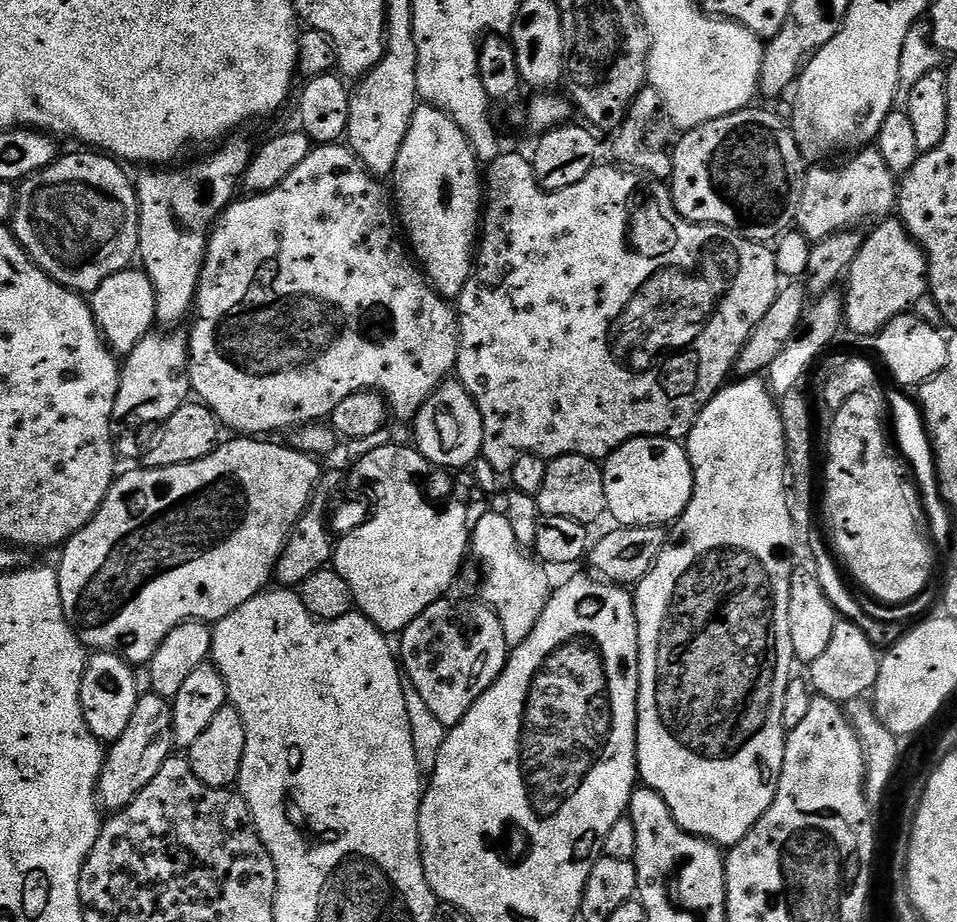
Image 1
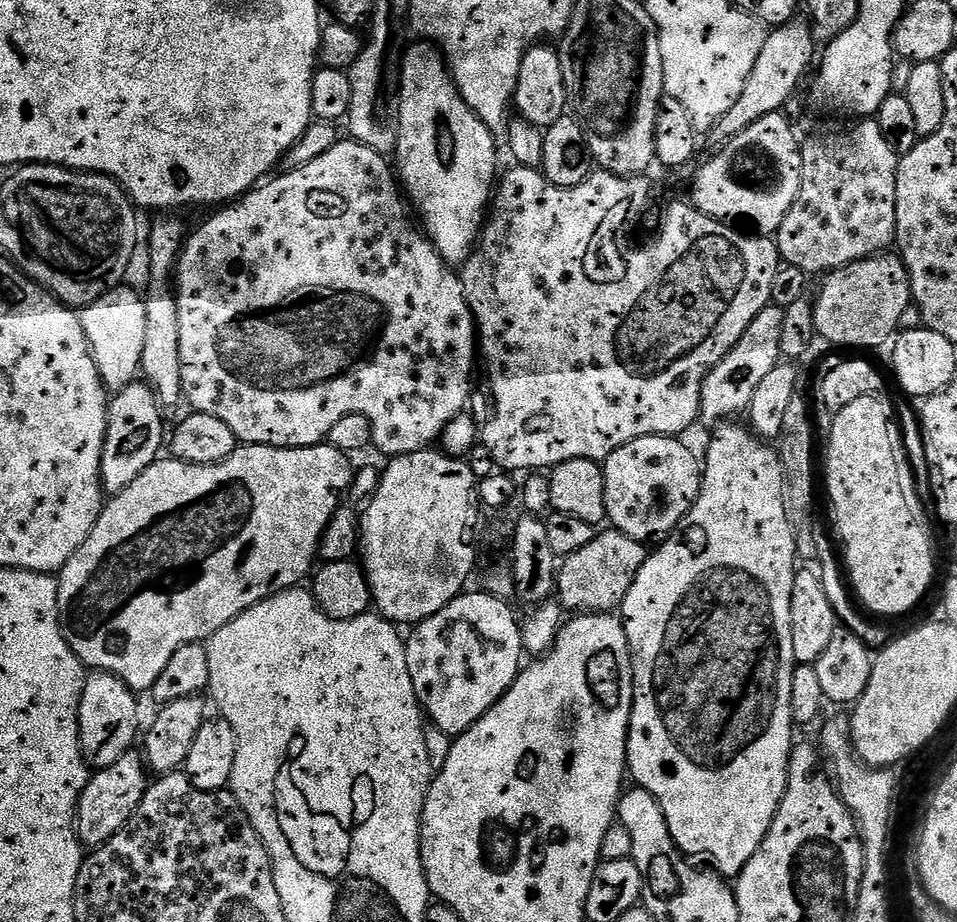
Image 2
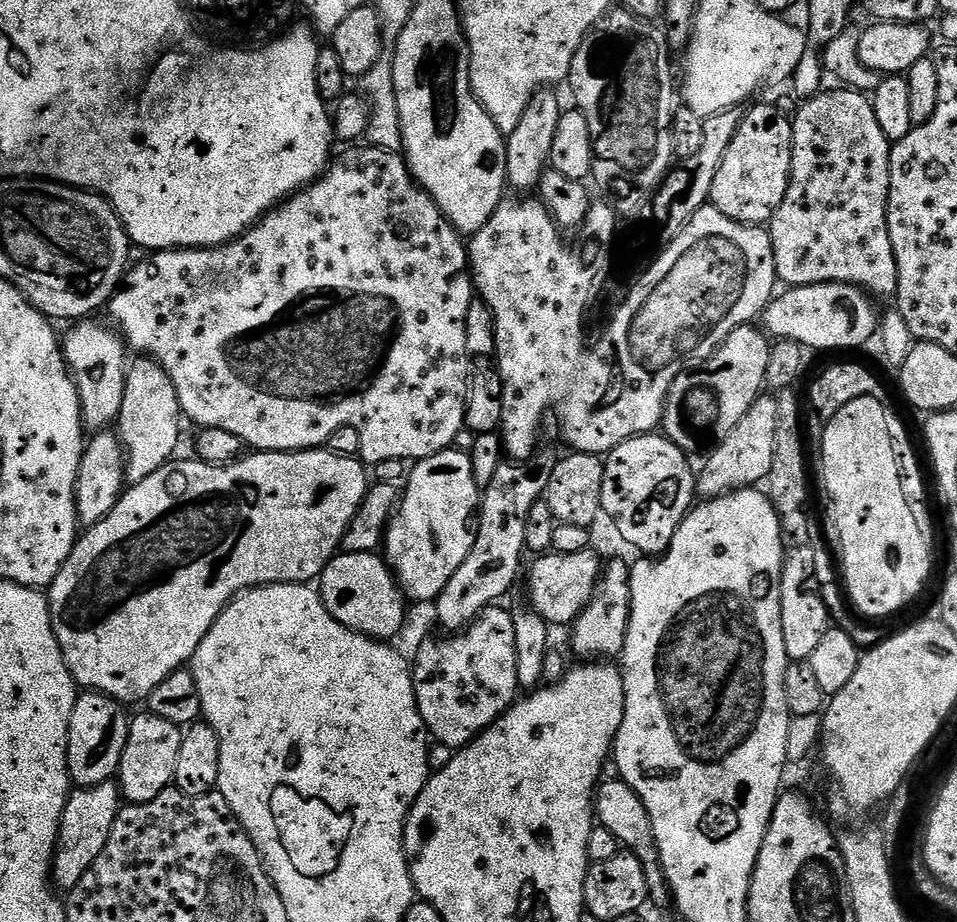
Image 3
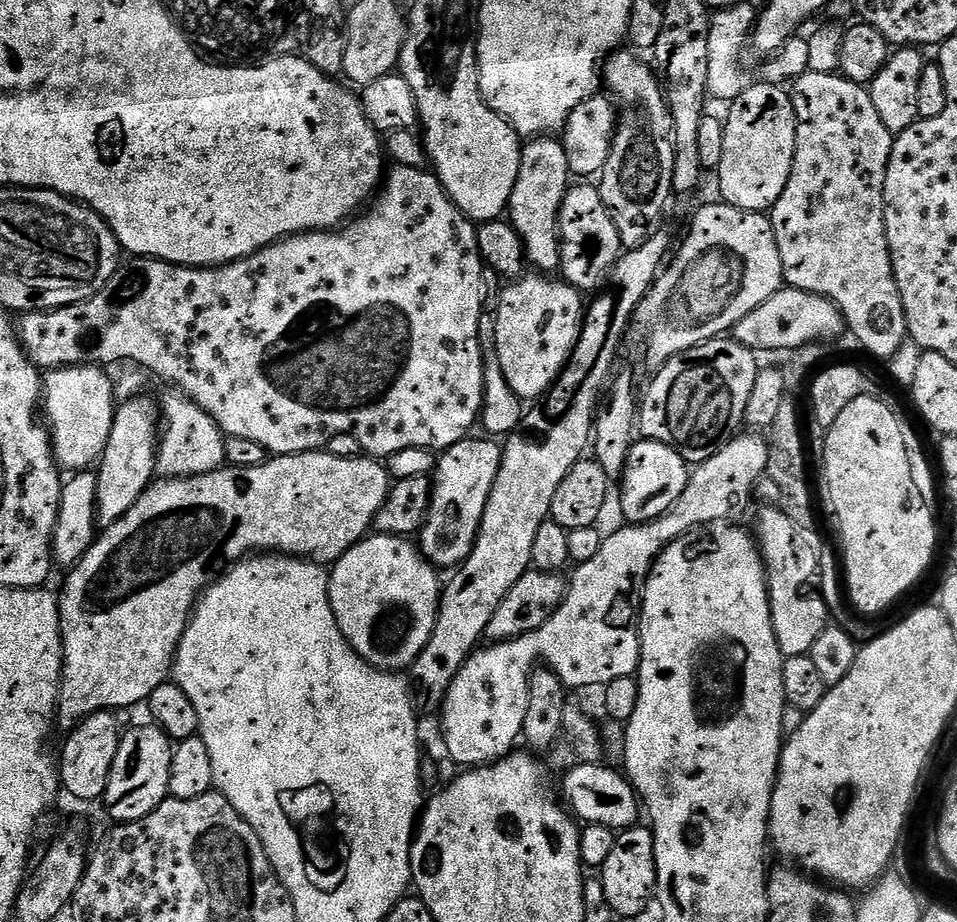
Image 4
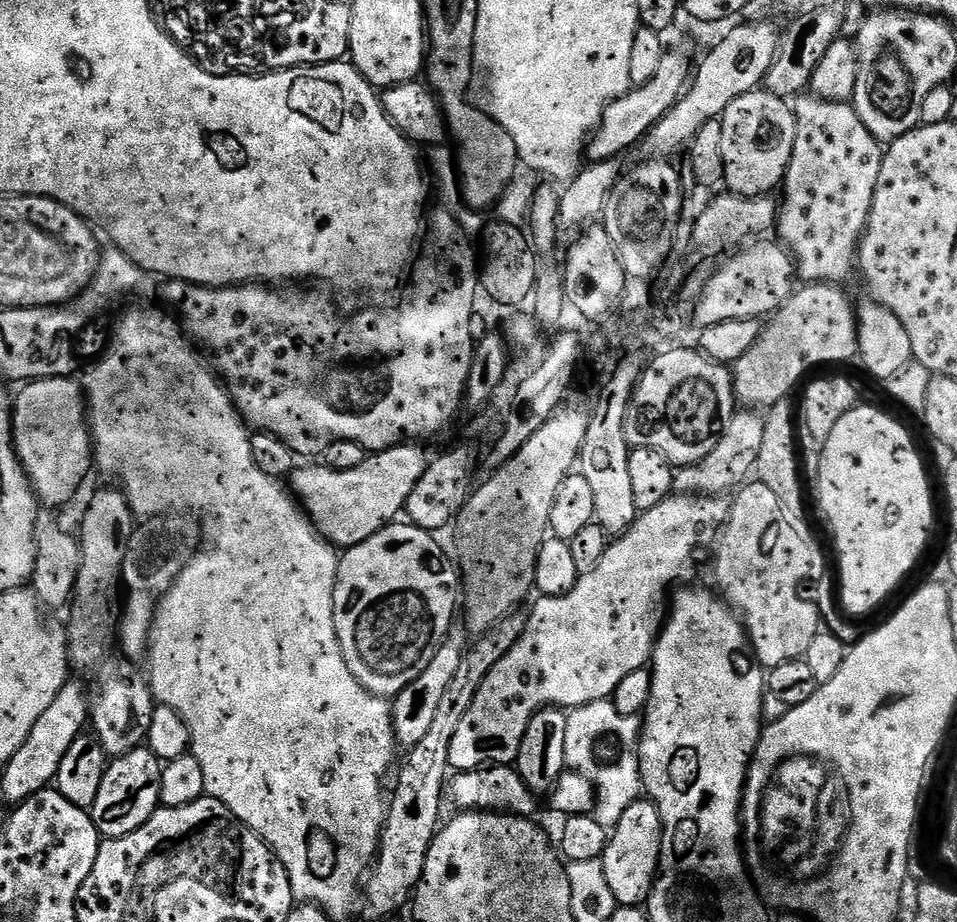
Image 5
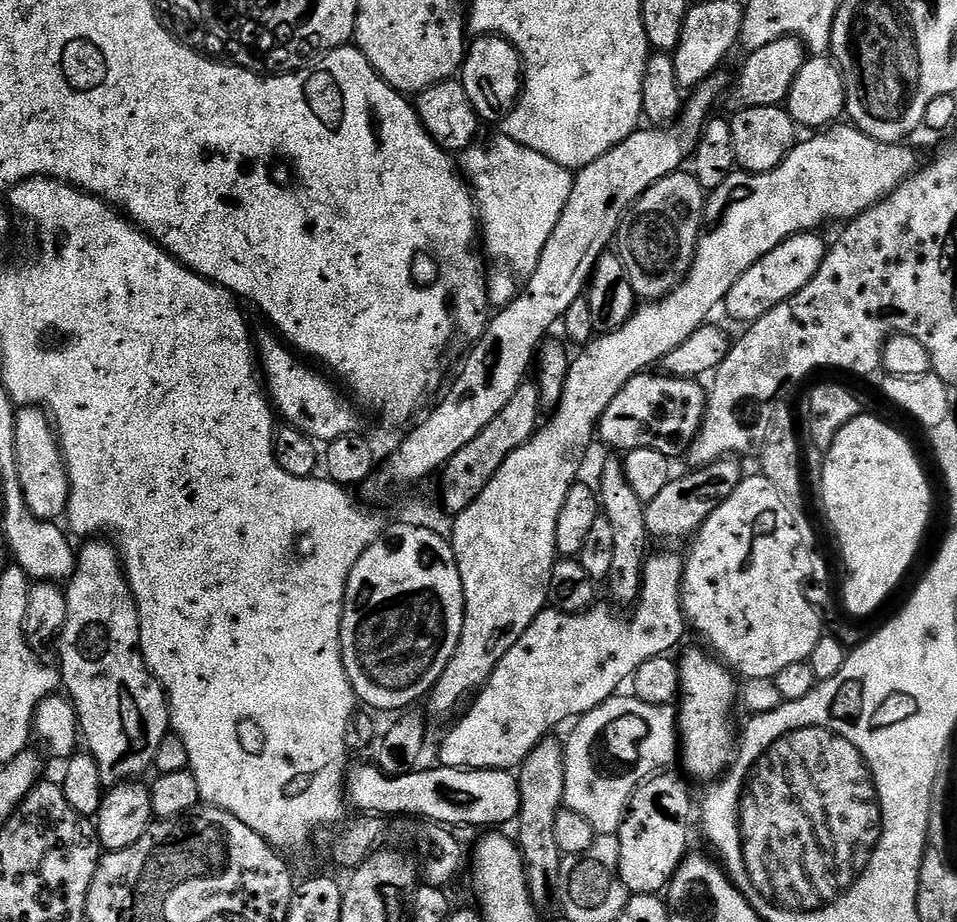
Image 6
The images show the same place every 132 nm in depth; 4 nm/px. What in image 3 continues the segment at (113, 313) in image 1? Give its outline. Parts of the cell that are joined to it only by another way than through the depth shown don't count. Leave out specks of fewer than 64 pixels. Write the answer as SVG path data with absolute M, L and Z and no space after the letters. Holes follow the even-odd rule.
M92 322L77 323L73 327L77 328L68 337L63 337L62 351L69 369L74 373L76 389L80 395L80 416L84 420L85 429L104 430L120 419L122 394L126 390L126 344L111 327L108 329L100 324L88 323Z

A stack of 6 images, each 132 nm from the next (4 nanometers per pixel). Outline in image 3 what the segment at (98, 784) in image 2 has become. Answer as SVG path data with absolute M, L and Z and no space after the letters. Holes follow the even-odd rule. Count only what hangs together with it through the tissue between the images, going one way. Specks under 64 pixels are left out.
M109 782L106 784L99 784L93 788L77 787L75 791L68 797L68 804L64 807L64 817L60 820L60 836L56 839L56 854L52 857L52 879L57 889L70 890L74 886L78 886L78 882L82 882L82 874L86 874L86 870L90 870L90 866L94 866L94 858L98 858L98 854L102 854L102 850L106 846L106 842L110 838L110 830L114 830L114 822L118 818L120 809L122 807L122 792L115 783Z

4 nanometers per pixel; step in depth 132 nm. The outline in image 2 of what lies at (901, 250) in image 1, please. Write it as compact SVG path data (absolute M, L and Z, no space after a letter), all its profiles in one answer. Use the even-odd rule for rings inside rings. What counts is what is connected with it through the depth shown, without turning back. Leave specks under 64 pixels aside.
M899 255L869 256L866 260L847 264L844 268L837 268L827 273L823 280L824 285L821 286L820 293L814 296L814 322L821 341L829 340L830 343L841 344L844 348L880 348L897 335L902 314L906 306L912 303L912 287L908 281L908 271Z

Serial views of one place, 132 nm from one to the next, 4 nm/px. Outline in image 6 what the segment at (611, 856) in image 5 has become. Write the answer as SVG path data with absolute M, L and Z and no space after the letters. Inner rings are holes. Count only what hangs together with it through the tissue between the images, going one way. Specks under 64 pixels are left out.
M672 770L661 771L643 780L629 798L618 833L621 844L618 870L621 882L631 895L654 896L663 893L673 874L680 869L680 863L689 855L688 823L694 820L694 804L692 808L689 781L680 776L675 776Z

